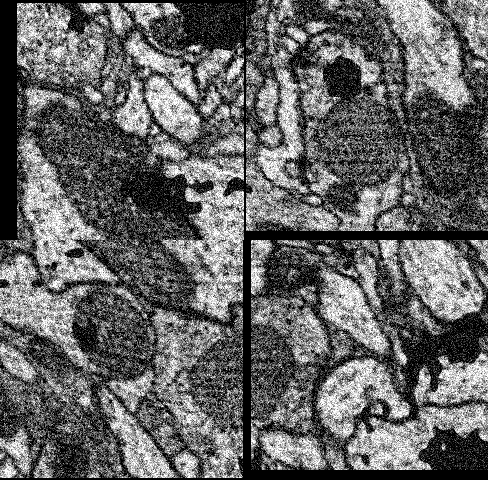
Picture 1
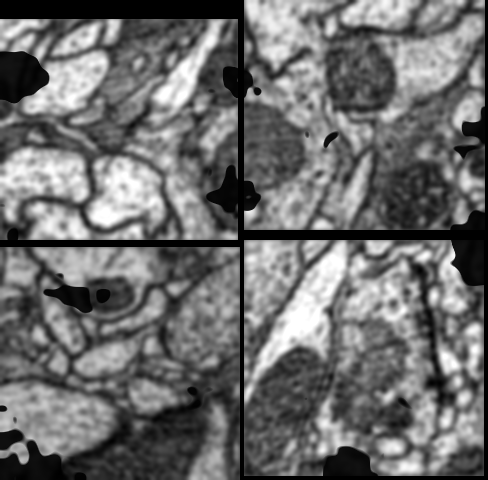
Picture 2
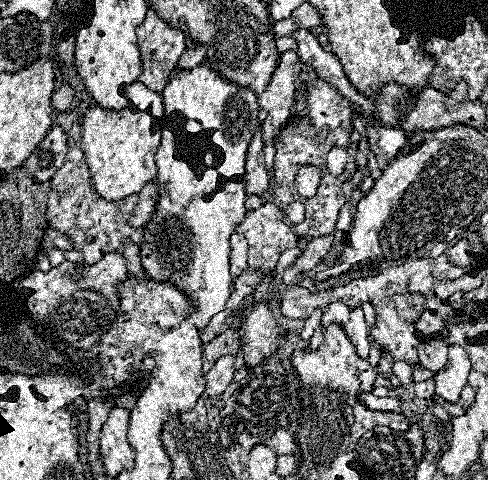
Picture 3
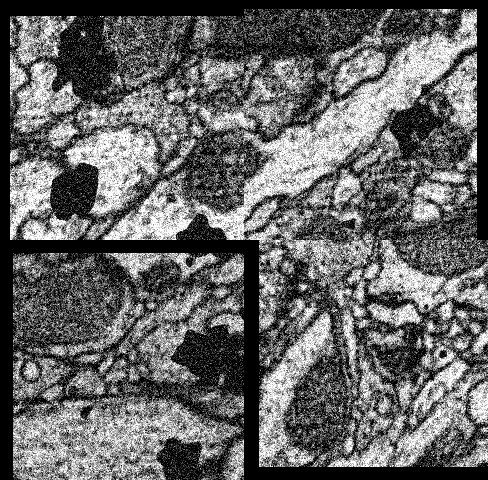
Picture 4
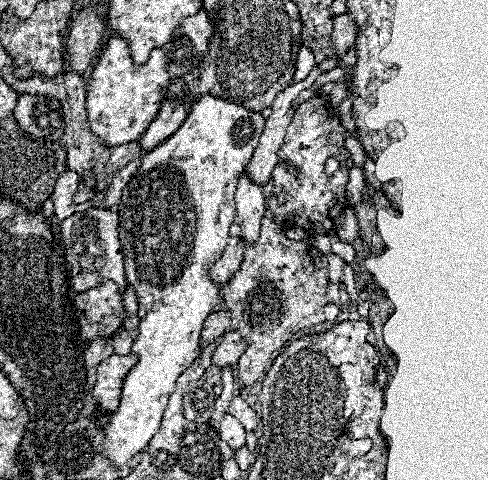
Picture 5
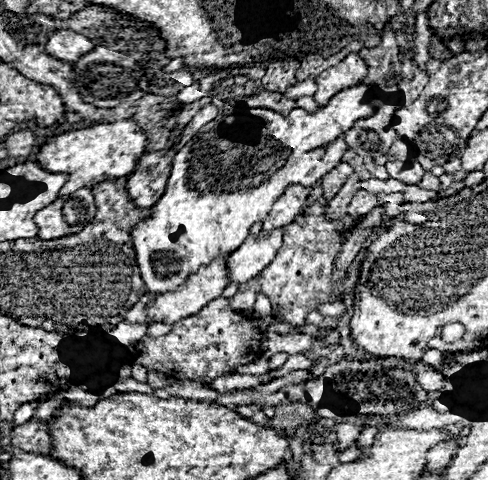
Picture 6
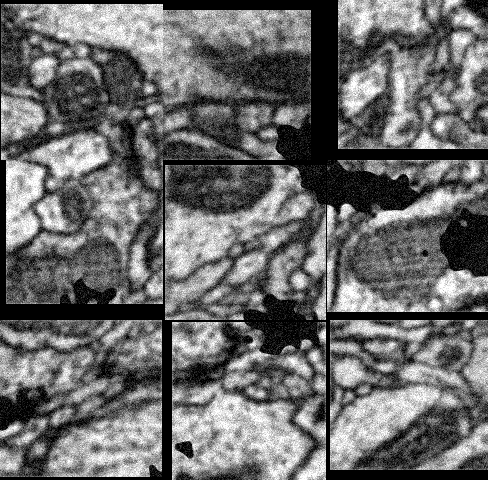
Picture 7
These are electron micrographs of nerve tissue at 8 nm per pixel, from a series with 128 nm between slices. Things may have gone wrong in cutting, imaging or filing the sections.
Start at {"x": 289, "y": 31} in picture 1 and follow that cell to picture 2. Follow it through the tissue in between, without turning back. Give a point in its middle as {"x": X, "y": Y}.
{"x": 409, "y": 249}

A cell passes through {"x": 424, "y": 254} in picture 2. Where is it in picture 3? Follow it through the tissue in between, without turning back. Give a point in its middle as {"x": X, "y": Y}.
{"x": 357, "y": 329}

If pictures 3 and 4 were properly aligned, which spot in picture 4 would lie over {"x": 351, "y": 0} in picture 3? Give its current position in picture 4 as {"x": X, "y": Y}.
{"x": 85, "y": 431}

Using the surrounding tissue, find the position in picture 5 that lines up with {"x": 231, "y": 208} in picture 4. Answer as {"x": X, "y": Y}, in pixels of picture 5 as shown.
{"x": 194, "y": 211}

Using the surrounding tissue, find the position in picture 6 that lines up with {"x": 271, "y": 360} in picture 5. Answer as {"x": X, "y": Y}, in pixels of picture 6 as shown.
{"x": 384, "y": 233}

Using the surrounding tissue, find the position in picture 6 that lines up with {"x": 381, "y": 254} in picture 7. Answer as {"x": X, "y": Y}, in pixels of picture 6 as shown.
{"x": 389, "y": 278}

